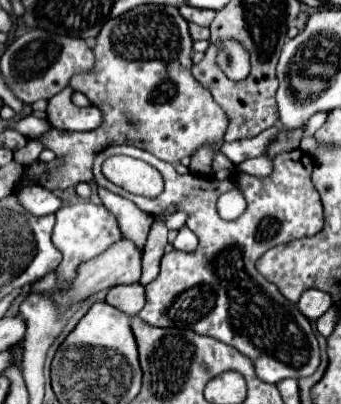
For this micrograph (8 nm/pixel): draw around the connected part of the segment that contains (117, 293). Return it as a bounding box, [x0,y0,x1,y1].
[107,283,145,317]

